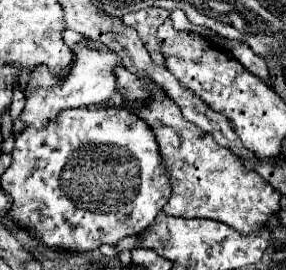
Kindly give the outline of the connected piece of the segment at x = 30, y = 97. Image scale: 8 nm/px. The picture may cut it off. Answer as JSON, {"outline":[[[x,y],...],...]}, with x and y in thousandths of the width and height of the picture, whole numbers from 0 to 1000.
{"outline":[[[311,148],[311,163],[276,163],[255,178],[262,230],[248,244],[241,281],[192,289],[157,244],[129,244],[108,259],[101,326],[87,341],[87,400],[73,415],[73,437],[94,467],[157,467],[171,444],[185,444],[213,407],[234,400],[290,400],[290,393],[339,393],[374,370],[409,333],[409,289],[395,274],[395,252],[423,230],[416,207],[360,170],[353,156]]]}

